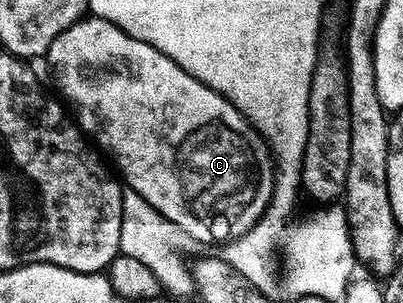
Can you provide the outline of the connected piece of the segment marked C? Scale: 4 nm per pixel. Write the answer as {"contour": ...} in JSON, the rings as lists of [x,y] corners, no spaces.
{"contour":[[[89,16],[62,31],[50,43],[46,61],[52,64],[56,81],[68,96],[76,124],[112,156],[111,164],[120,168],[123,184],[138,191],[177,230],[185,229],[196,241],[227,243],[256,226],[272,201],[273,152],[264,136],[222,95],[194,79],[162,51],[126,35],[101,17]]]}

